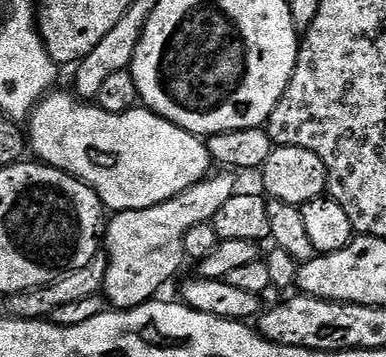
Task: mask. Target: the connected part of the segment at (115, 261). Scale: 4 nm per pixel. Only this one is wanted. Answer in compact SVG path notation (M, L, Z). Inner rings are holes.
M226 169L219 170L217 173L207 175L202 182L192 184L188 189L176 193L176 197L160 205L152 205L148 209L136 209L135 211L119 211L107 222L104 254L108 261L108 269L102 291L111 308L139 307L142 303L151 302L157 296L154 294L181 269L182 262L187 262L186 234L196 225L214 220L220 208L236 193L233 179L235 176Z

